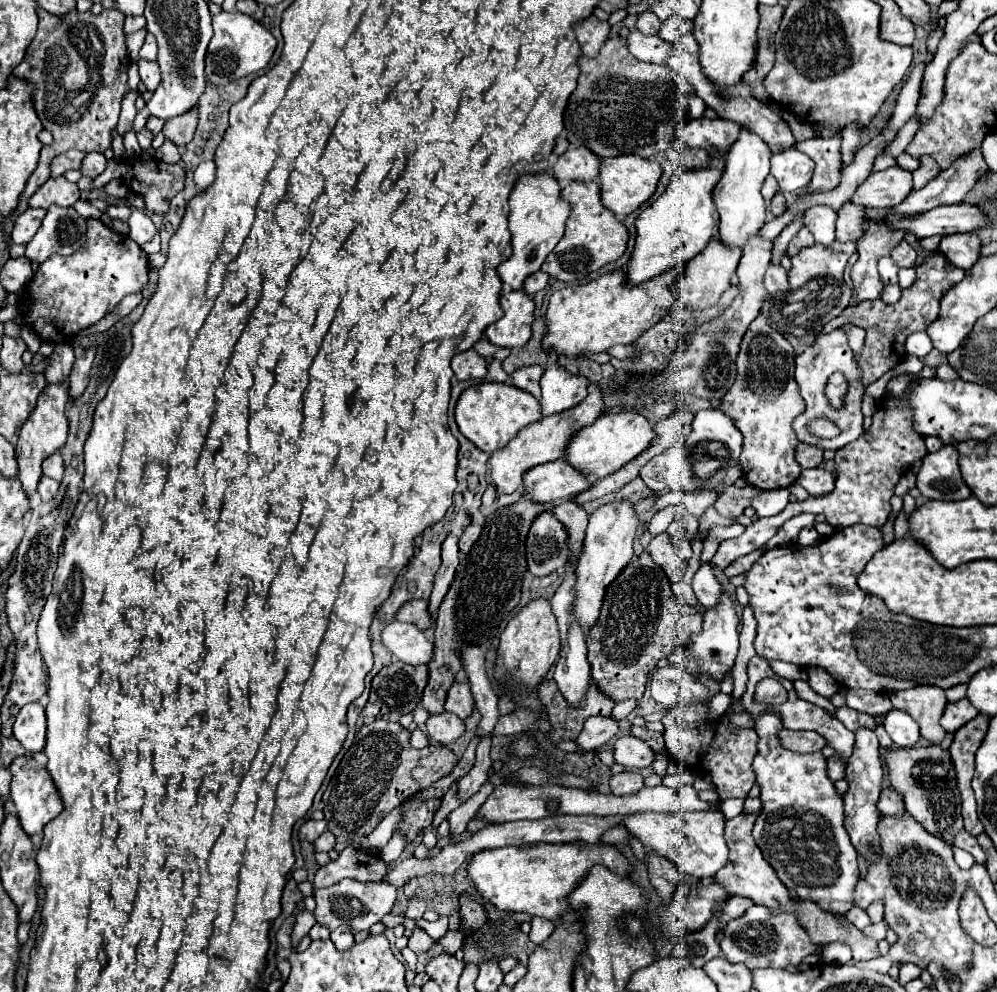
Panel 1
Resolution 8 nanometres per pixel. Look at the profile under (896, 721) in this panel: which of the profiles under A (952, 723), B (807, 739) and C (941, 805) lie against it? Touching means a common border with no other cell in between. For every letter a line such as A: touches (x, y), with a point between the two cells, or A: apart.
A: apart
B: apart
C: touches (903, 747)

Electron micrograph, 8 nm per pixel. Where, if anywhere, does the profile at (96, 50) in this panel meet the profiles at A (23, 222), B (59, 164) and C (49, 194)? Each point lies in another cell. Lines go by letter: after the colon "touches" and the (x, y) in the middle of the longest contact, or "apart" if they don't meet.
A: touches (14, 223)
B: touches (64, 152)
C: touches (36, 190)

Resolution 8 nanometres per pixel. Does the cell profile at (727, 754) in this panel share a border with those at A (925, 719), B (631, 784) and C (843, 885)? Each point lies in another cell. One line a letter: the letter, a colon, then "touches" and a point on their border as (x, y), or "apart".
A: apart
B: apart
C: touches (755, 756)

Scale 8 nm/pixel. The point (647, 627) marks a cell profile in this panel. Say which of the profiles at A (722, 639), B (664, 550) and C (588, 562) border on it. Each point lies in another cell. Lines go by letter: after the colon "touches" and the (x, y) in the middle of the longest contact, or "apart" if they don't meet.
A: touches (689, 637)
B: touches (659, 565)
C: touches (604, 594)

